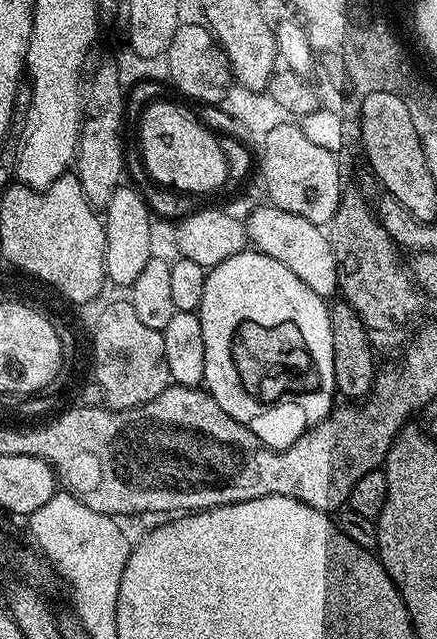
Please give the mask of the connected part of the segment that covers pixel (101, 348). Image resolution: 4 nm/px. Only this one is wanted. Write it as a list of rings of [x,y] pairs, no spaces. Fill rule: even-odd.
[[[112,300],[104,309],[99,333],[96,333],[96,358],[99,359],[100,381],[108,390],[108,399],[114,404],[114,410],[129,410],[146,404],[170,385],[164,335],[142,324],[131,301]]]

